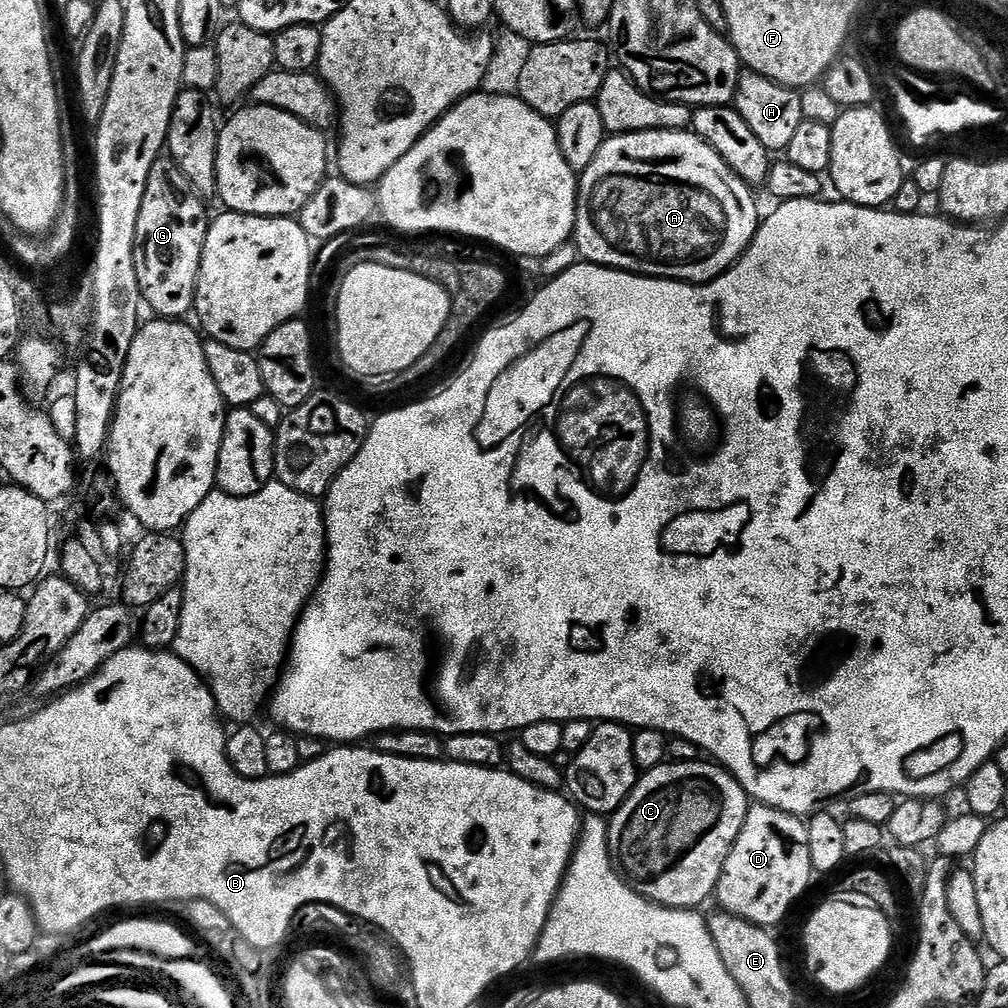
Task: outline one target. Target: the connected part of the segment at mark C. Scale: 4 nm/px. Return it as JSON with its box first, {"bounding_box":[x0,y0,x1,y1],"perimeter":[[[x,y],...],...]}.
{"bounding_box":[608,762,750,909],"perimeter":[[[665,762],[637,779],[624,805],[608,820],[608,853],[621,876],[640,896],[664,908],[699,909],[713,899],[722,866],[746,822],[750,797],[731,772],[716,762]]]}

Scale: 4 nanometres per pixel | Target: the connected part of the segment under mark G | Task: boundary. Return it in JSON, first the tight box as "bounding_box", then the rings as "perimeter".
{"bounding_box":[134,158,210,320],"perimeter":[[[170,158],[154,162],[150,178],[146,182],[146,194],[142,198],[142,210],[138,210],[138,228],[134,234],[134,270],[143,303],[153,308],[155,315],[170,320],[180,320],[193,311],[196,302],[196,283],[202,262],[202,246],[210,223],[210,215],[204,209],[205,201],[186,182],[182,170]]]}

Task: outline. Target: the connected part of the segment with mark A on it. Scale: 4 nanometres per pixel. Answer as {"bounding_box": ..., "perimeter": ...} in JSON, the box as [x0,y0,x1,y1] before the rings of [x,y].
{"bounding_box":[574,130,762,284],"perimeter":[[[650,130],[649,132],[622,132],[612,134],[605,139],[603,146],[598,150],[594,162],[585,168],[578,176],[576,189],[576,230],[574,245],[580,251],[581,261],[598,264],[601,268],[615,268],[622,272],[630,272],[638,276],[651,276],[657,280],[678,280],[690,284],[707,284],[710,280],[728,271],[745,252],[749,244],[756,237],[756,232],[762,223],[762,212],[756,209],[756,200],[752,197],[753,189],[726,162],[716,151],[705,142],[701,136],[691,130]]]}

